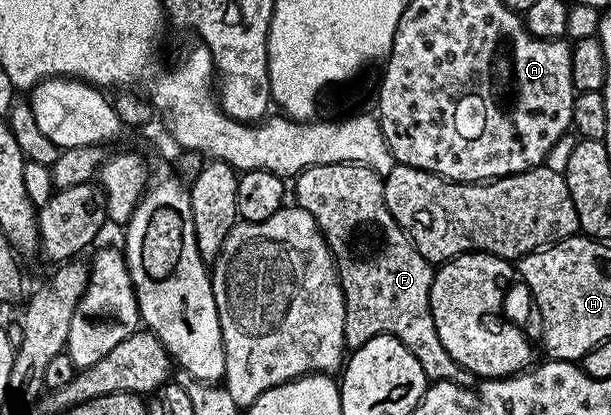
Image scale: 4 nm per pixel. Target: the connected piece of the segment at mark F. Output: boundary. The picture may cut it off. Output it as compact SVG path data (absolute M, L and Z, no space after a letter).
M326 164L309 166L294 177L293 184L294 203L313 214L327 240L327 249L335 260L335 271L339 273L339 285L345 298L347 348L360 348L362 344L369 342L371 336L396 336L413 354L413 358L421 362L421 370L425 370L428 381L444 380L462 388L475 387L475 375L453 362L453 358L449 358L449 350L445 350L445 346L441 346L441 338L437 338L437 326L431 313L433 265L415 249L415 243L407 237L393 214L389 214L389 206L385 206L383 177L365 164Z

